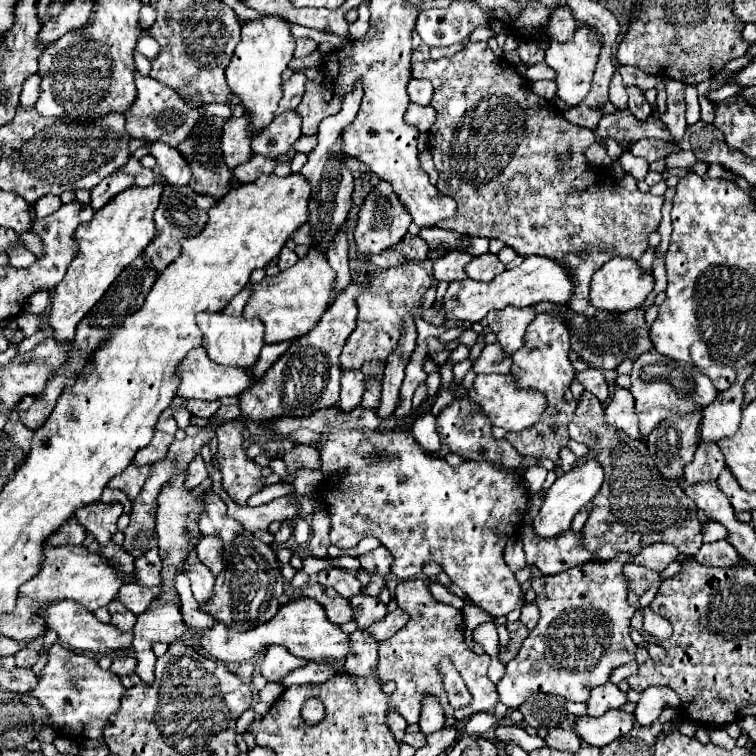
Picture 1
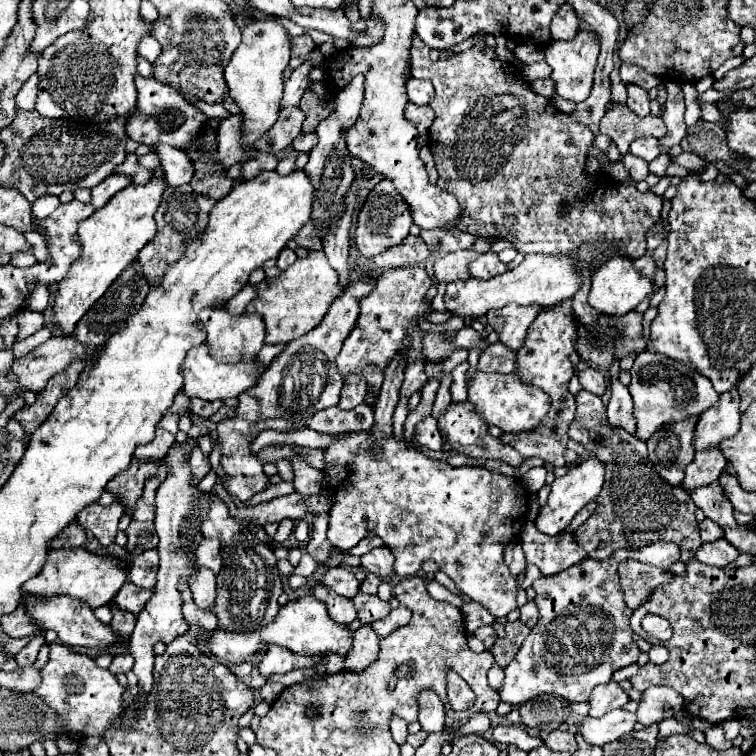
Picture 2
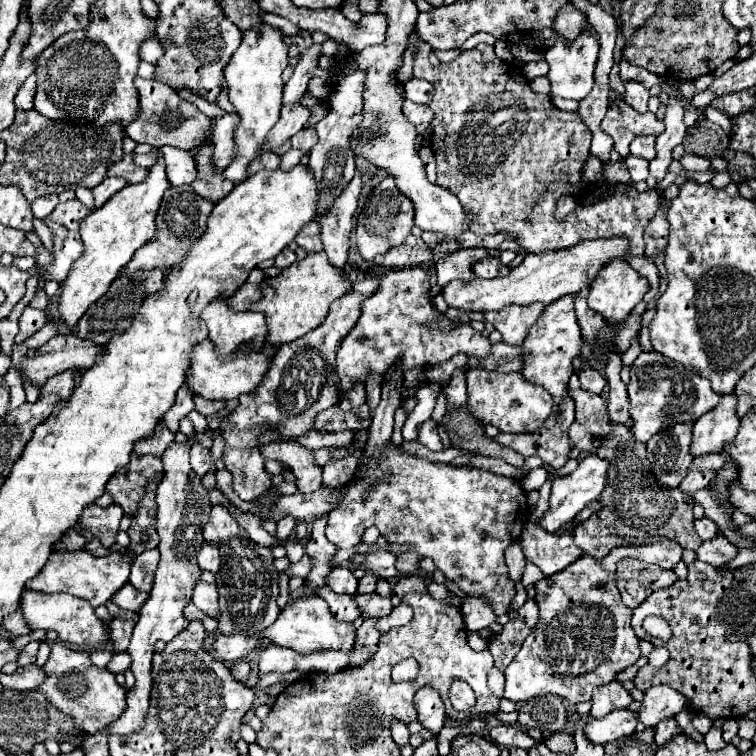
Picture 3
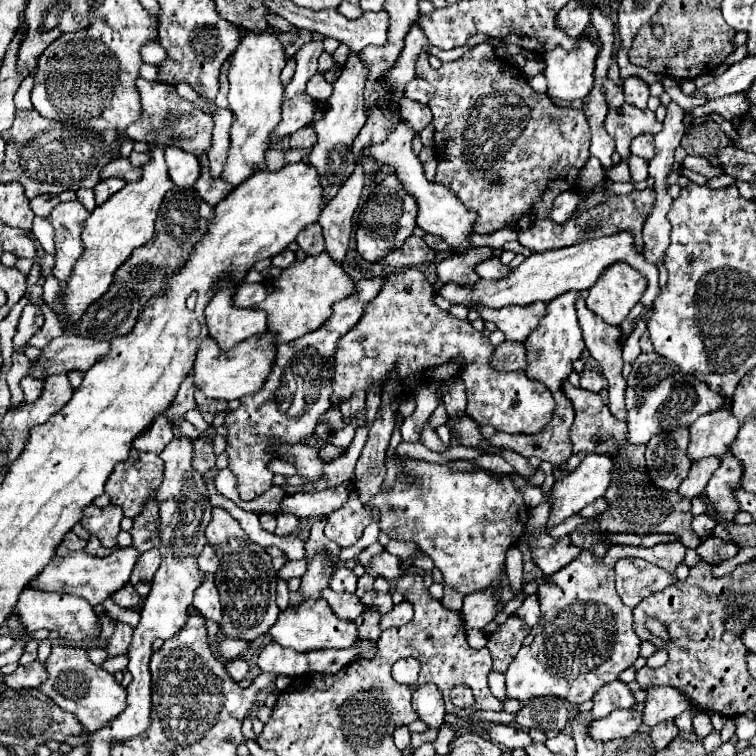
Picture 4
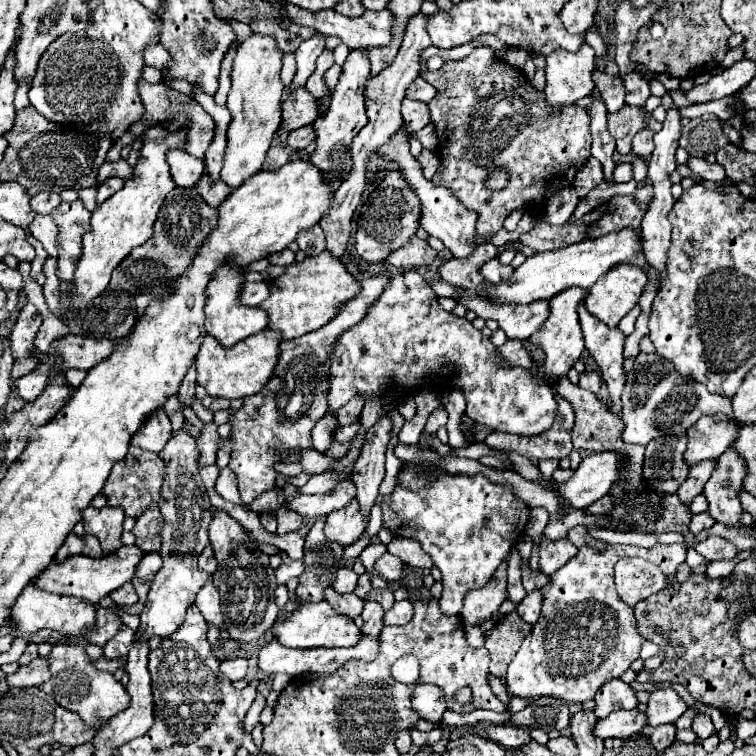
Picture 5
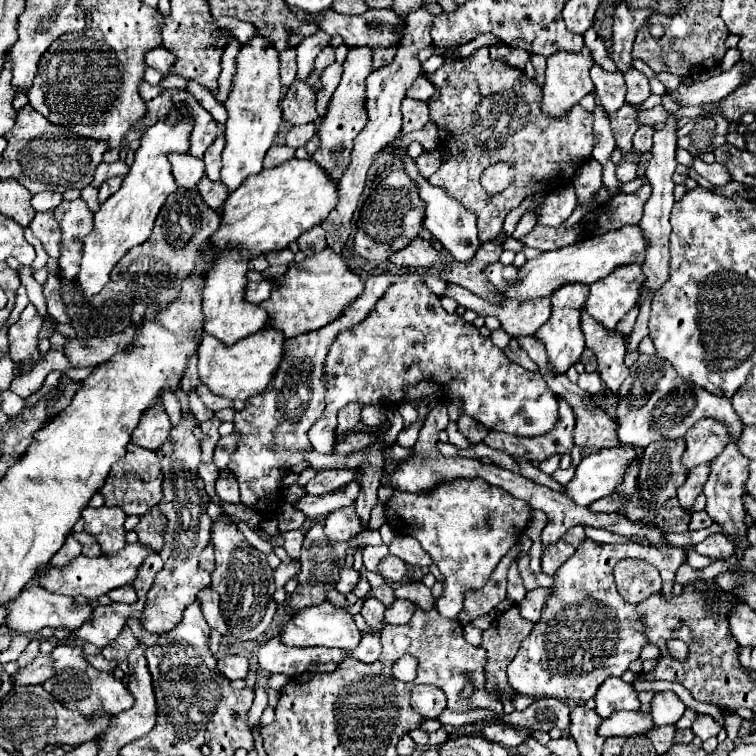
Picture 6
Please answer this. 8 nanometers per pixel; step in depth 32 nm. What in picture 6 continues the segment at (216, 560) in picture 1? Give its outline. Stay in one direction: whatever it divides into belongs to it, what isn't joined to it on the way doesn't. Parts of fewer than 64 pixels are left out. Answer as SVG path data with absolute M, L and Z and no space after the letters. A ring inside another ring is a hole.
M208 544L202 552L200 552L200 568L212 572L214 570L214 546Z

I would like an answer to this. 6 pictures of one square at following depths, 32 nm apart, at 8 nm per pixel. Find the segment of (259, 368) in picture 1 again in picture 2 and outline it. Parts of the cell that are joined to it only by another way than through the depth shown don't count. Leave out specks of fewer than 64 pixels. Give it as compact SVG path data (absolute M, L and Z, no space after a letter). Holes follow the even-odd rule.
M266 344L266 346L260 350L260 354L258 354L258 356L260 356L260 362L262 362L264 366L268 366L268 364L274 360L274 356L280 354L282 348L284 348L284 344L280 344L280 346L278 346L278 344L276 344L276 346L268 346L268 344Z

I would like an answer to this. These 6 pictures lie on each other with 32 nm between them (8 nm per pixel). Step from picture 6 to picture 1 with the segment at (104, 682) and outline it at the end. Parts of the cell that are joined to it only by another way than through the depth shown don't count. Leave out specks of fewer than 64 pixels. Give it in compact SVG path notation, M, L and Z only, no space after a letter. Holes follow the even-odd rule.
M54 644L50 648L48 664L42 668L42 672L38 676L40 676L40 682L38 682L38 686L30 694L36 696L48 708L52 724L58 726L62 732L66 730L68 732L66 736L84 736L84 738L98 738L98 740L102 740L104 726L108 724L108 718L120 710L120 700L122 700L124 690L126 690L120 684L118 676L112 674L110 670L102 670L94 658L76 654L76 652L72 652L72 650L68 650L68 648L60 646L60 644Z

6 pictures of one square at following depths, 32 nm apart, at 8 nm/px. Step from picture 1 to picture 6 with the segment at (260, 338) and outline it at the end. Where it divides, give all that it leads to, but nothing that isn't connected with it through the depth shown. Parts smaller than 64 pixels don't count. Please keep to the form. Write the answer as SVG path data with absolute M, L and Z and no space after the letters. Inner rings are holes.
M228 246L226 250L220 252L216 258L214 268L206 274L206 286L202 290L202 312L204 312L204 330L206 334L216 336L222 340L226 346L232 346L240 338L246 338L260 328L264 328L264 322L268 318L266 310L260 304L250 304L244 294L246 294L246 284L248 284L248 258L236 250L234 246Z

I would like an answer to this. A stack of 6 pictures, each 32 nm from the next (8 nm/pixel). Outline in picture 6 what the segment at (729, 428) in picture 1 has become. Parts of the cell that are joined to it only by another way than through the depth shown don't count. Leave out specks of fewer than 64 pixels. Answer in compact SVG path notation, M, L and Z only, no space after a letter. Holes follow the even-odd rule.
M698 420L688 432L686 432L686 450L682 454L682 466L686 472L692 468L706 464L708 460L714 460L716 454L724 450L724 444L728 444L728 432L716 424L716 420Z

